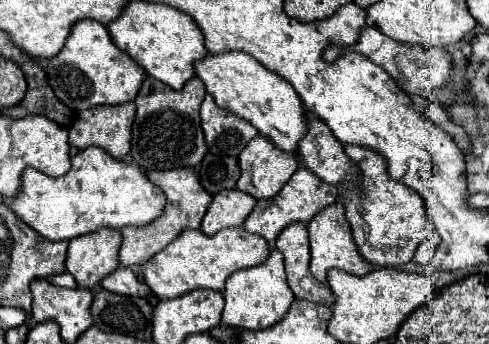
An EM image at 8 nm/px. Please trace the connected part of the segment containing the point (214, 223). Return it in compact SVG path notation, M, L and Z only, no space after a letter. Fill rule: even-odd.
M237 188L215 194L201 222L201 230L207 236L213 236L223 228L241 226L245 218L251 214L255 202L257 200L253 196L247 196L245 192L239 192Z

